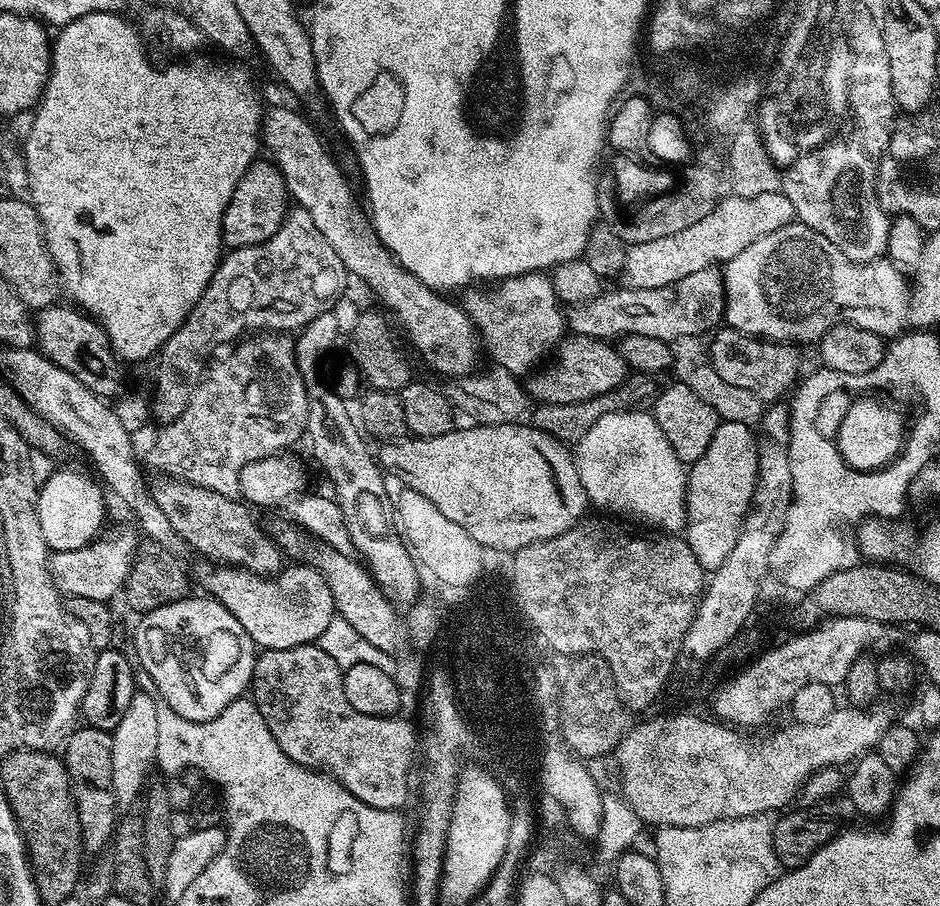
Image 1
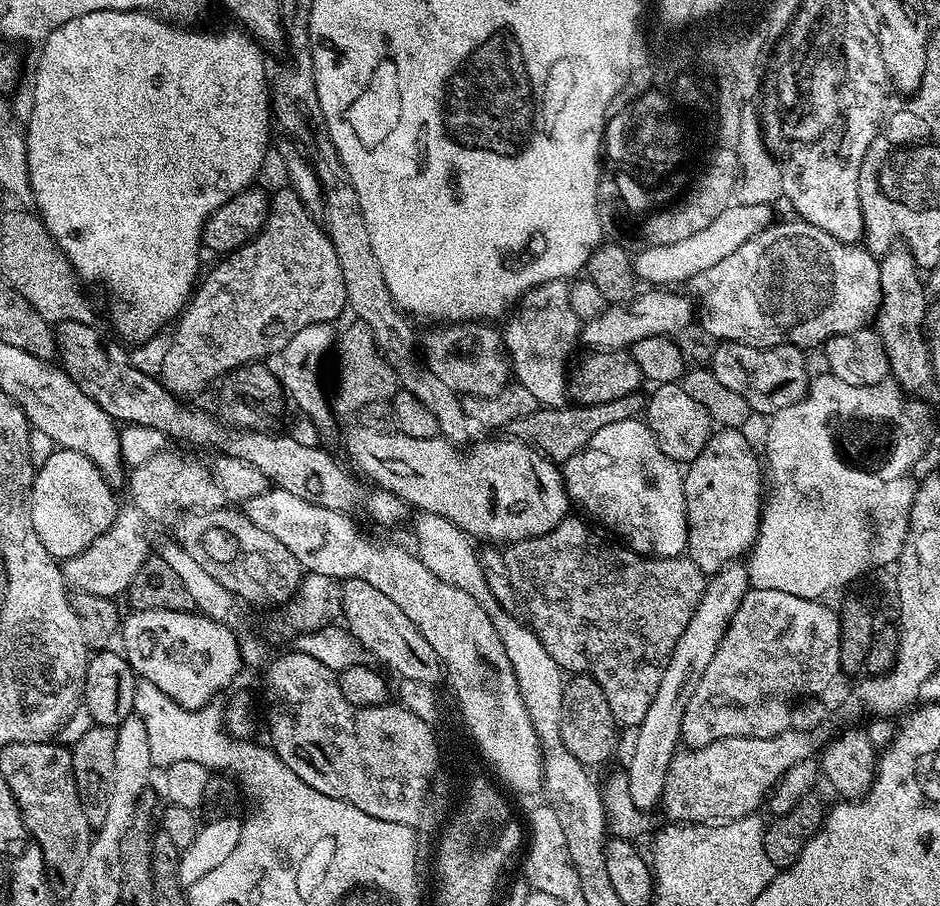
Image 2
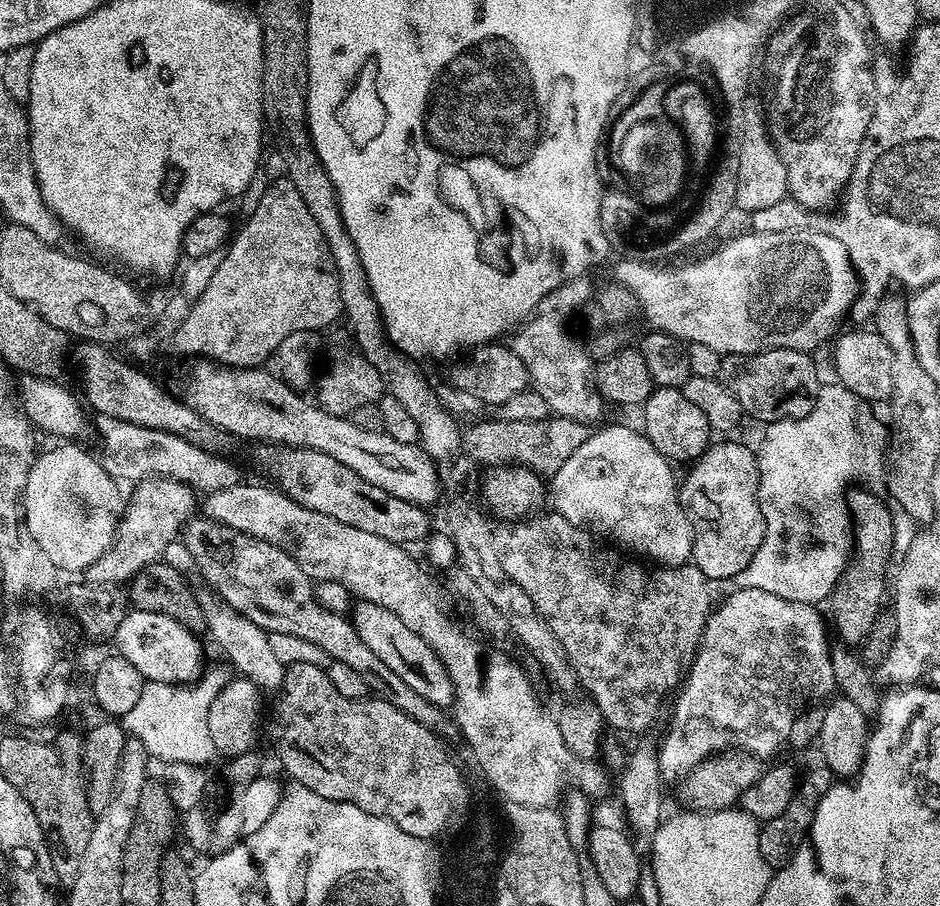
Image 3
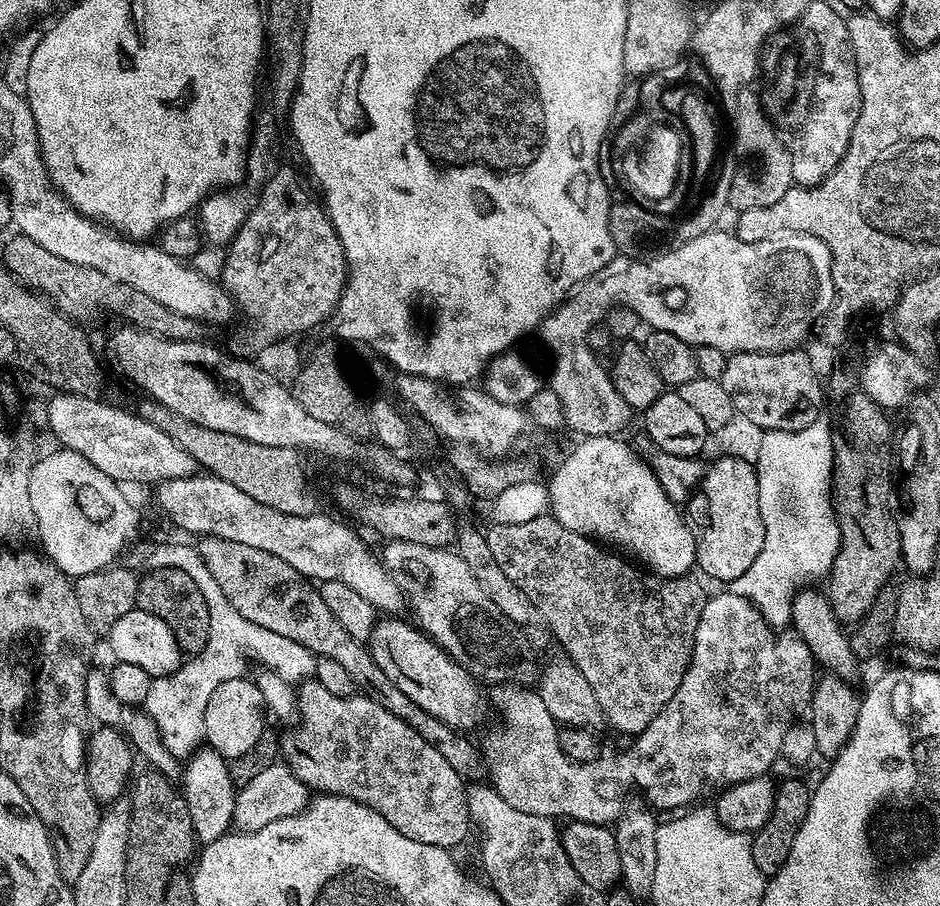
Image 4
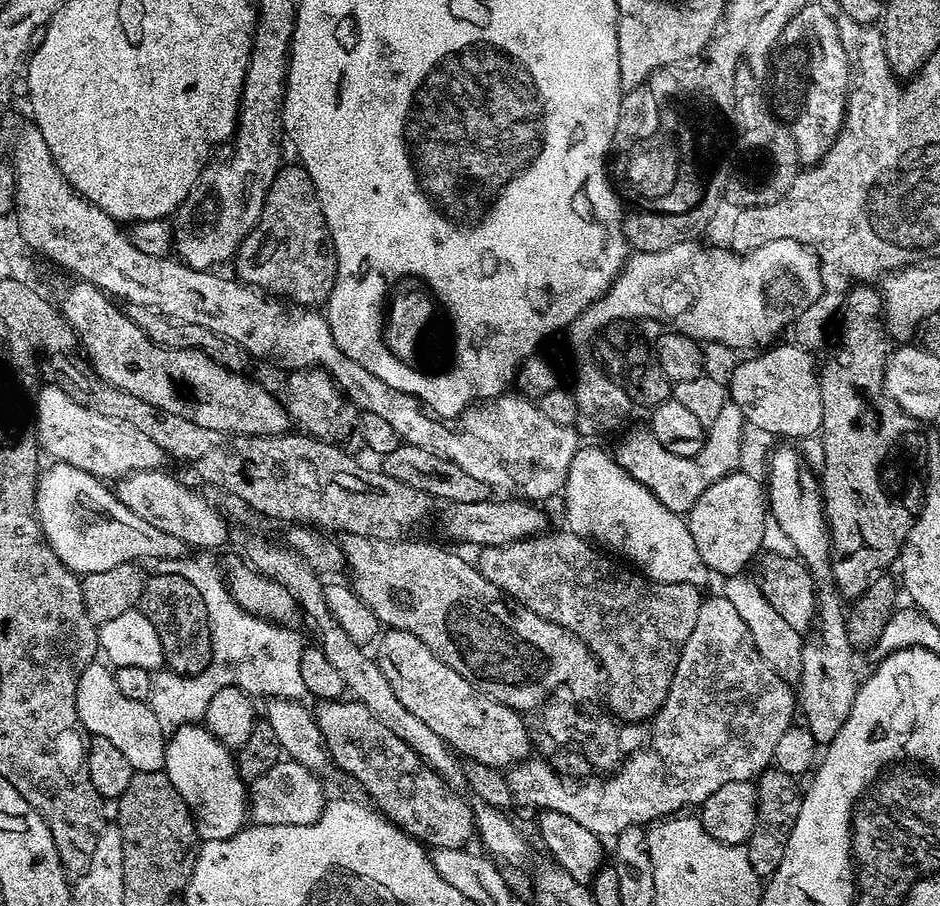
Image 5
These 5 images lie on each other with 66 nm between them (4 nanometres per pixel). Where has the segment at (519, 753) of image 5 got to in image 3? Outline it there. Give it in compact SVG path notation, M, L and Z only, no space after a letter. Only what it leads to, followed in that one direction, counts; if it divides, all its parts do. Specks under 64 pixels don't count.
M356 602L350 608L350 621L358 638L366 644L371 651L385 666L390 666L414 694L422 694L426 702L438 705L439 708L447 709L453 703L452 683L450 674L446 674L446 666L434 654L434 650L398 614L386 610L386 606L378 606L367 602Z

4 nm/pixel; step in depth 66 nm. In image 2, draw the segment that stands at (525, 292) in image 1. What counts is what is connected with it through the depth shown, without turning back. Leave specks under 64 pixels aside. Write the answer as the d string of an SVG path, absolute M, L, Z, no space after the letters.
M551 280L532 288L518 301L520 316L509 315L508 329L502 332L511 375L545 408L562 408L570 400L568 359L578 348L578 319L571 309L568 290L569 285L563 280Z

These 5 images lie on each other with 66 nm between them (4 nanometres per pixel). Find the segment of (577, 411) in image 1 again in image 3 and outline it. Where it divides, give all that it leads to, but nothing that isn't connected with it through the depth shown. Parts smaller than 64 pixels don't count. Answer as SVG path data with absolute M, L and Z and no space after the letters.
M549 415L547 419L532 422L514 422L493 418L476 424L466 432L466 452L480 464L487 466L523 466L532 469L541 478L550 478L586 442L589 425L565 416Z

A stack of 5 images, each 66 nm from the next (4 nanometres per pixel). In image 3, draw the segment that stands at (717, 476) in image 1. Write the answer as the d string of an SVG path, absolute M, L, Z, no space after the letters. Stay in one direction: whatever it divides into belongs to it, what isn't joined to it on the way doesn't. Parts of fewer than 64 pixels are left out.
M720 438L709 444L703 454L688 469L688 477L683 477L679 485L680 505L688 513L692 524L692 559L691 563L706 574L709 582L728 580L731 576L739 577L750 566L750 558L758 554L758 546L762 546L764 537L764 519L759 509L758 482L759 462L757 453L746 445L739 444L736 438Z

